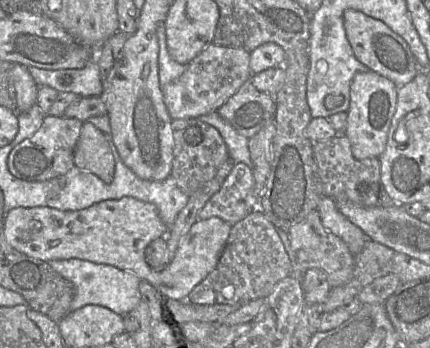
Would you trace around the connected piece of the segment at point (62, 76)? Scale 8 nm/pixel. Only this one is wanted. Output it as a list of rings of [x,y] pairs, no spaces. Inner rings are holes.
[[[96,57],[81,69],[47,70],[33,66],[27,68],[38,86],[49,86],[58,92],[71,92],[80,97],[99,97],[103,92]]]

